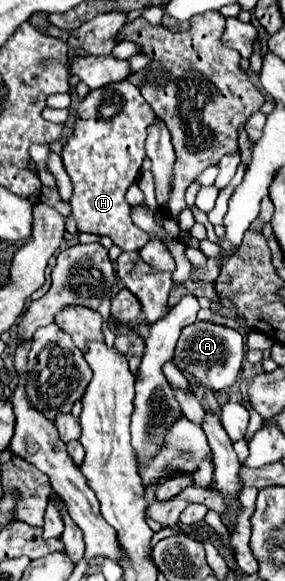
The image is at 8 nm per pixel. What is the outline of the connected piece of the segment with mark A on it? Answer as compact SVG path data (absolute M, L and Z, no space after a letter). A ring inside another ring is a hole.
M195 322L183 328L173 354L173 362L181 372L189 374L193 380L205 384L211 390L223 390L235 384L243 360L245 360L245 338L233 328L217 326L211 322Z

